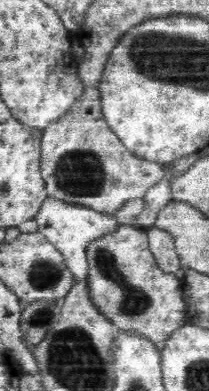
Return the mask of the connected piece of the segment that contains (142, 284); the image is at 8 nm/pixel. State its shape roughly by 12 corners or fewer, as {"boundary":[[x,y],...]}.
{"boundary":[[145,230],[88,248],[92,299],[115,329],[156,343],[186,316],[182,281]]}

